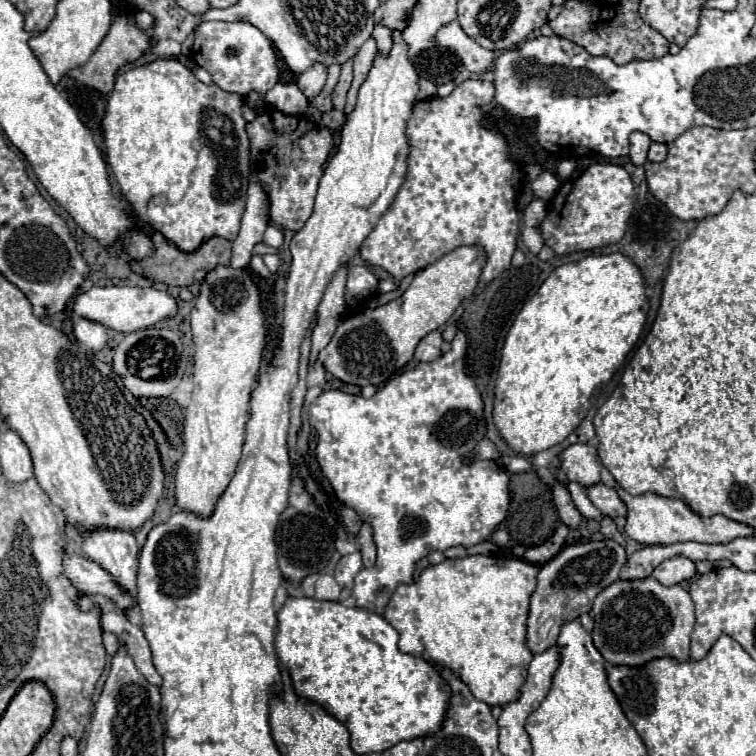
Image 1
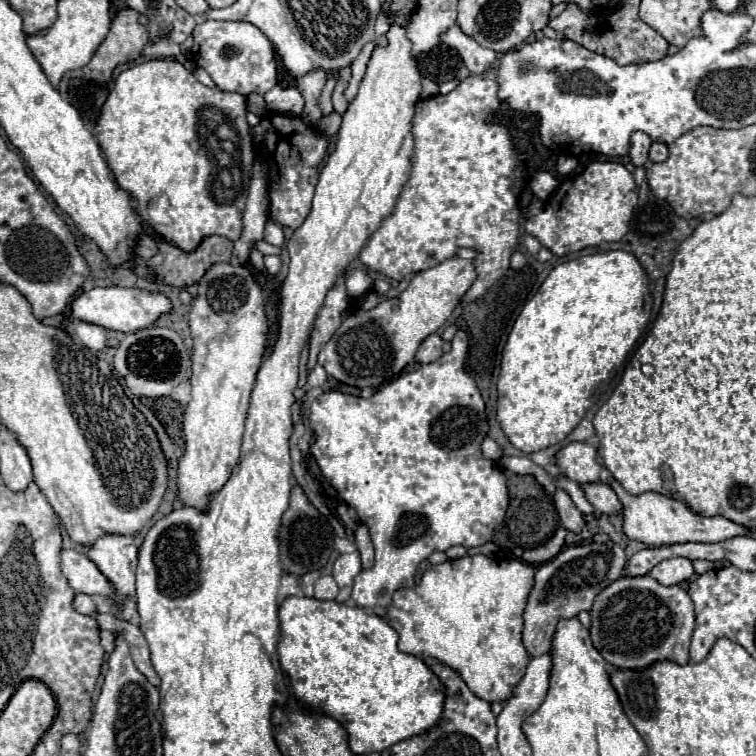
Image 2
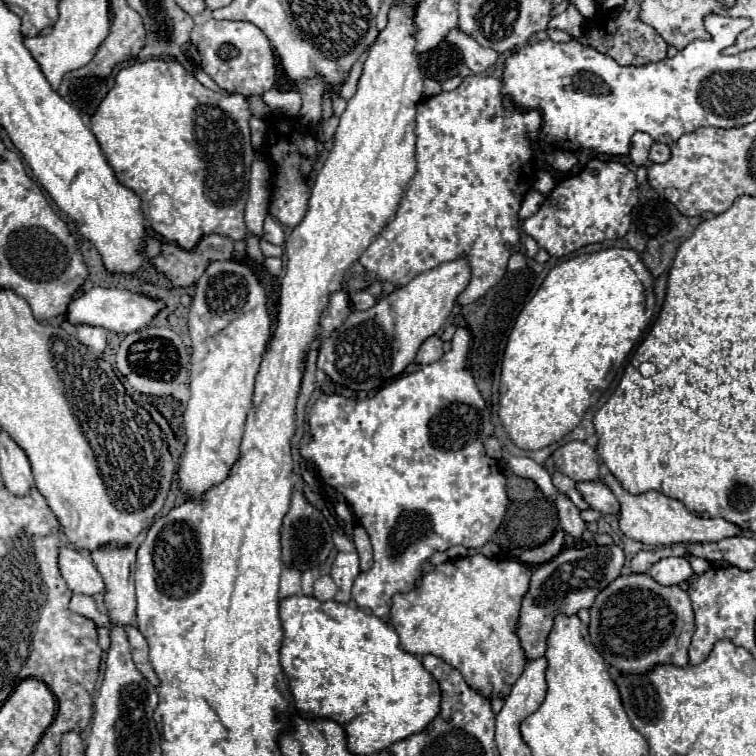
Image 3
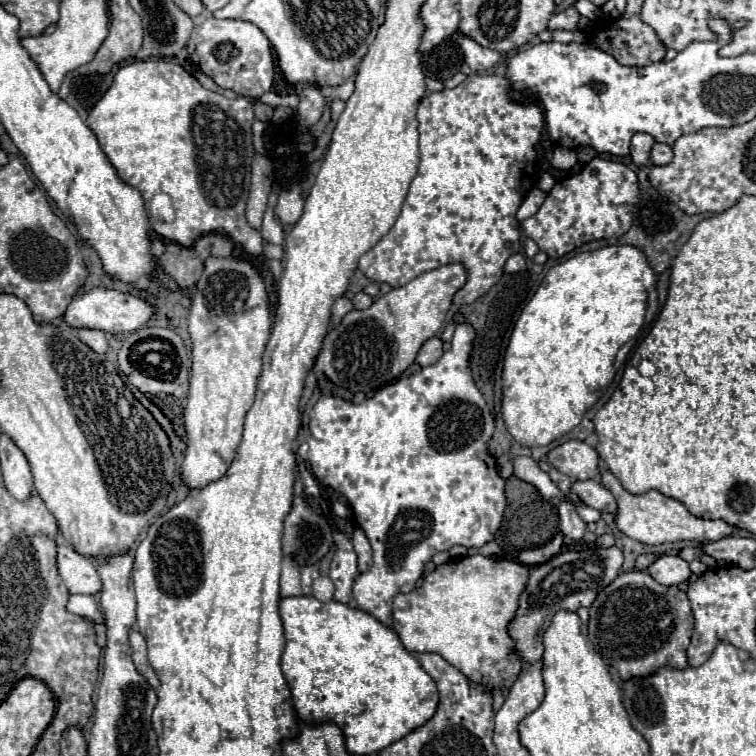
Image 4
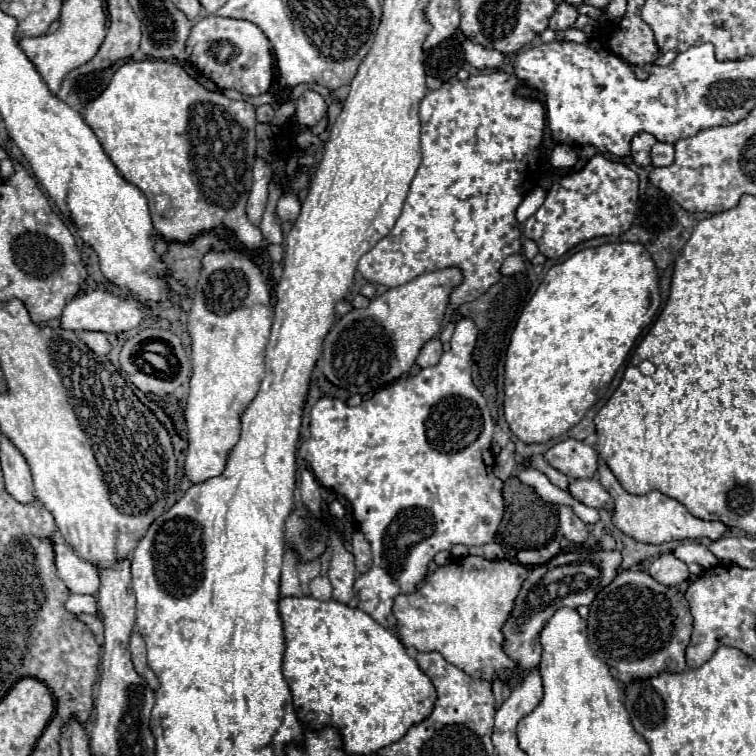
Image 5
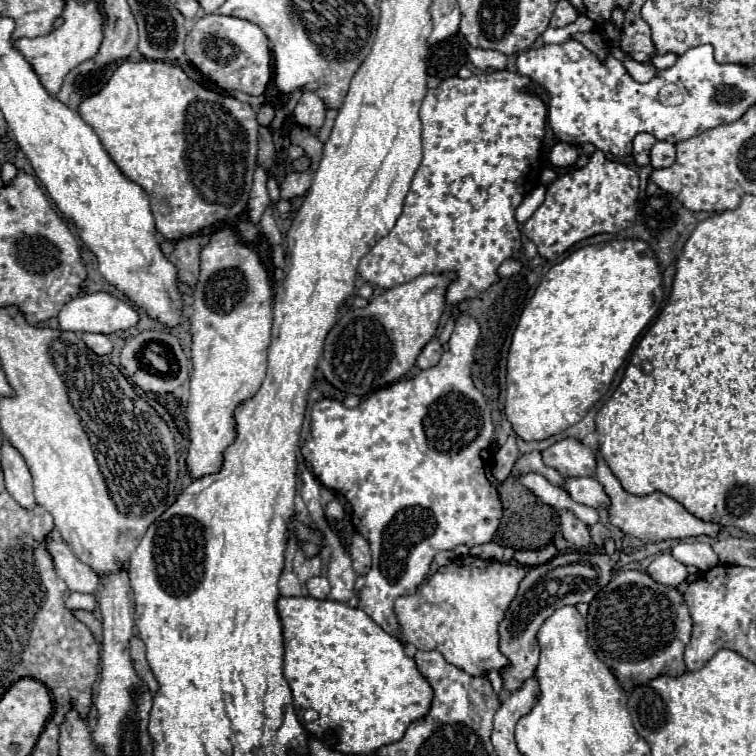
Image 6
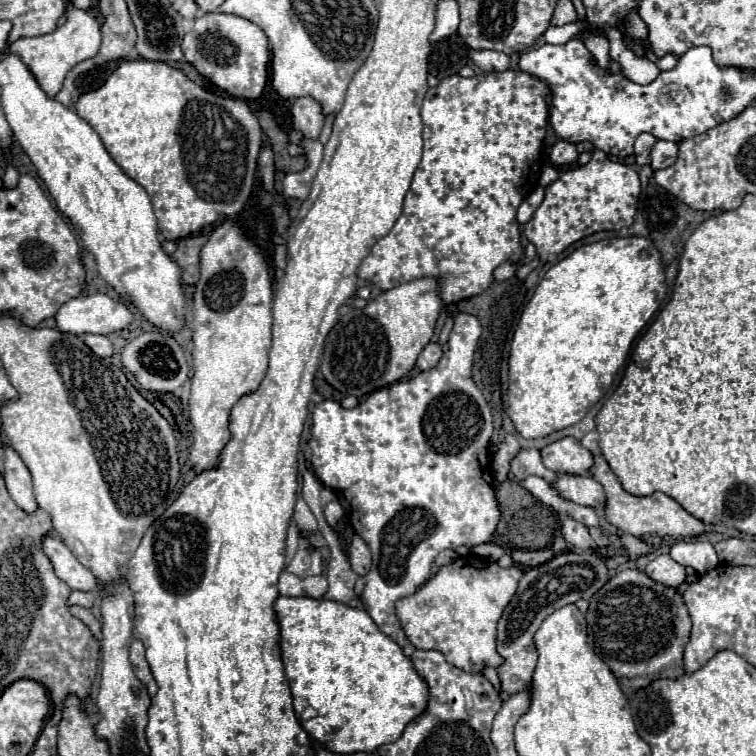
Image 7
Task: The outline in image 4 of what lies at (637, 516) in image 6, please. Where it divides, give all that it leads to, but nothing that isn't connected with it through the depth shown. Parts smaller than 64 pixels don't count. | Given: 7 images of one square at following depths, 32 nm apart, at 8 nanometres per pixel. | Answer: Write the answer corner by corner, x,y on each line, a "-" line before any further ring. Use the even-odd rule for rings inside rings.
612,472
602,474
602,484
614,494
618,502
618,514
616,514
616,526
626,536
642,542
642,544
670,544
670,542
716,542
730,534
734,534
734,526
730,526
724,520
704,520
686,510
686,506
674,498
668,498
660,494
658,490
650,490
646,494
634,496
626,492
616,476

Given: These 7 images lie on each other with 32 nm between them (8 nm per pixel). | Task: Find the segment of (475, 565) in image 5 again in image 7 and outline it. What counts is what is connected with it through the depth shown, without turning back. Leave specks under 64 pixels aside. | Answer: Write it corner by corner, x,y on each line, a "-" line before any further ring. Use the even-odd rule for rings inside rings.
460,556
456,562
442,566
428,582
424,582
412,596
400,598
396,602
396,616
402,624
406,638
420,650
438,650
446,656
446,662
466,670
470,674
482,672
486,666
498,668
504,664
502,656
496,650
496,624
502,618
504,608
510,604
516,594
518,582
524,576
524,570
518,566
502,568
498,562
486,562
476,556

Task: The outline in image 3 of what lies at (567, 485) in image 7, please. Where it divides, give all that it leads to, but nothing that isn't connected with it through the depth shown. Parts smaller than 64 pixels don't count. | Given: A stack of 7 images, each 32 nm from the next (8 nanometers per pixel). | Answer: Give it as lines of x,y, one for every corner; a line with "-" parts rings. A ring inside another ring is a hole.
596,480
596,482
580,482
578,484
578,490
582,492
584,500
598,512
602,514
618,514
620,512
620,504
616,500
616,496
612,494
612,490

